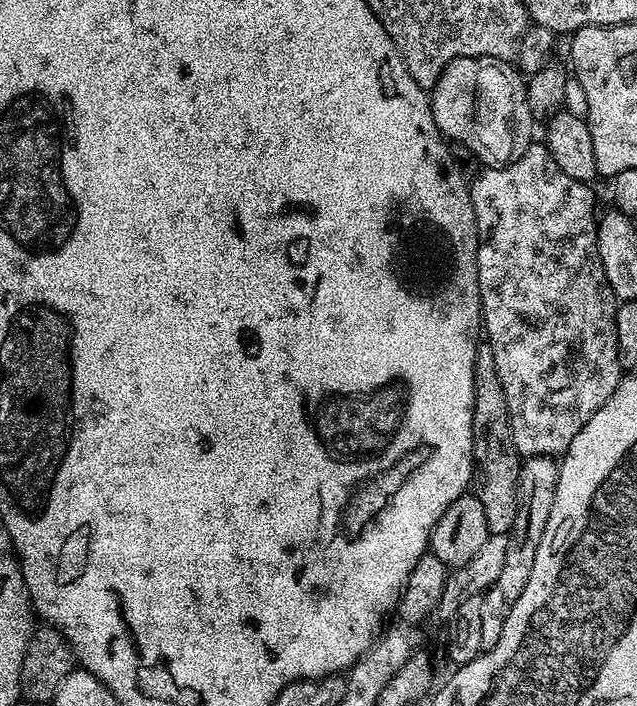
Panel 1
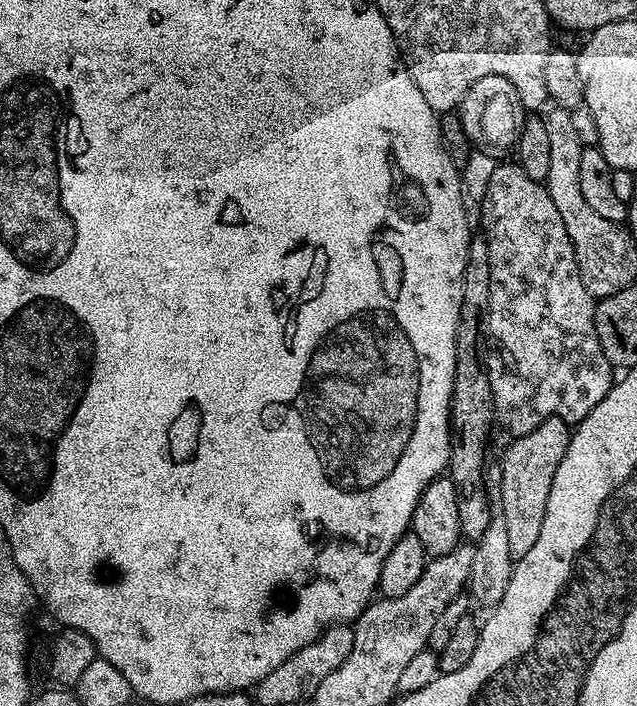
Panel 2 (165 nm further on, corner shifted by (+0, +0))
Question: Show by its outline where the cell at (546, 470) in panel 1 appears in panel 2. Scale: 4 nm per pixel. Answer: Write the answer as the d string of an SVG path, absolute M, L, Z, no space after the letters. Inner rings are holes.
M552 418L542 422L538 430L530 430L530 434L515 437L511 441L512 445L504 452L504 461L499 461L498 467L502 474L499 511L506 522L506 535L513 557L525 556L542 531L542 518L546 518L546 498L550 498L554 473L558 471L568 449L569 435L569 425L563 420Z

